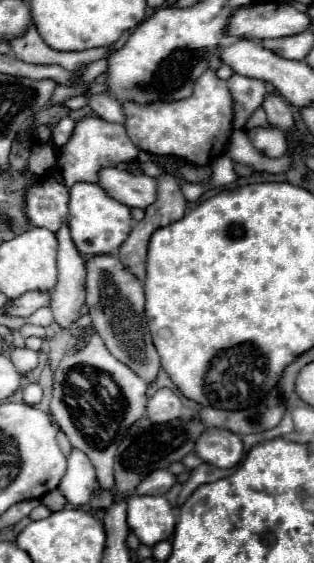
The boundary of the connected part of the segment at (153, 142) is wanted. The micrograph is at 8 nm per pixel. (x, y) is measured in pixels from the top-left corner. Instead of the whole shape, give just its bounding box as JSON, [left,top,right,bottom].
[125,69,233,167]

